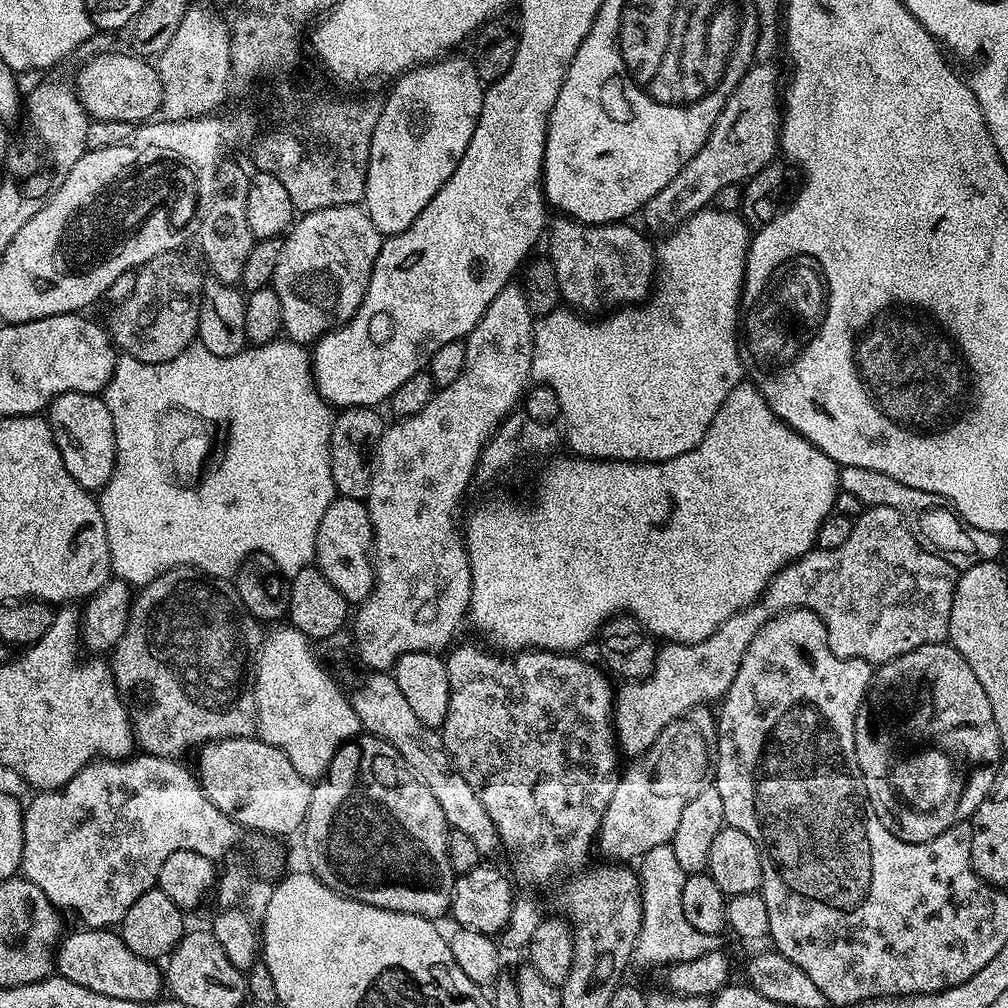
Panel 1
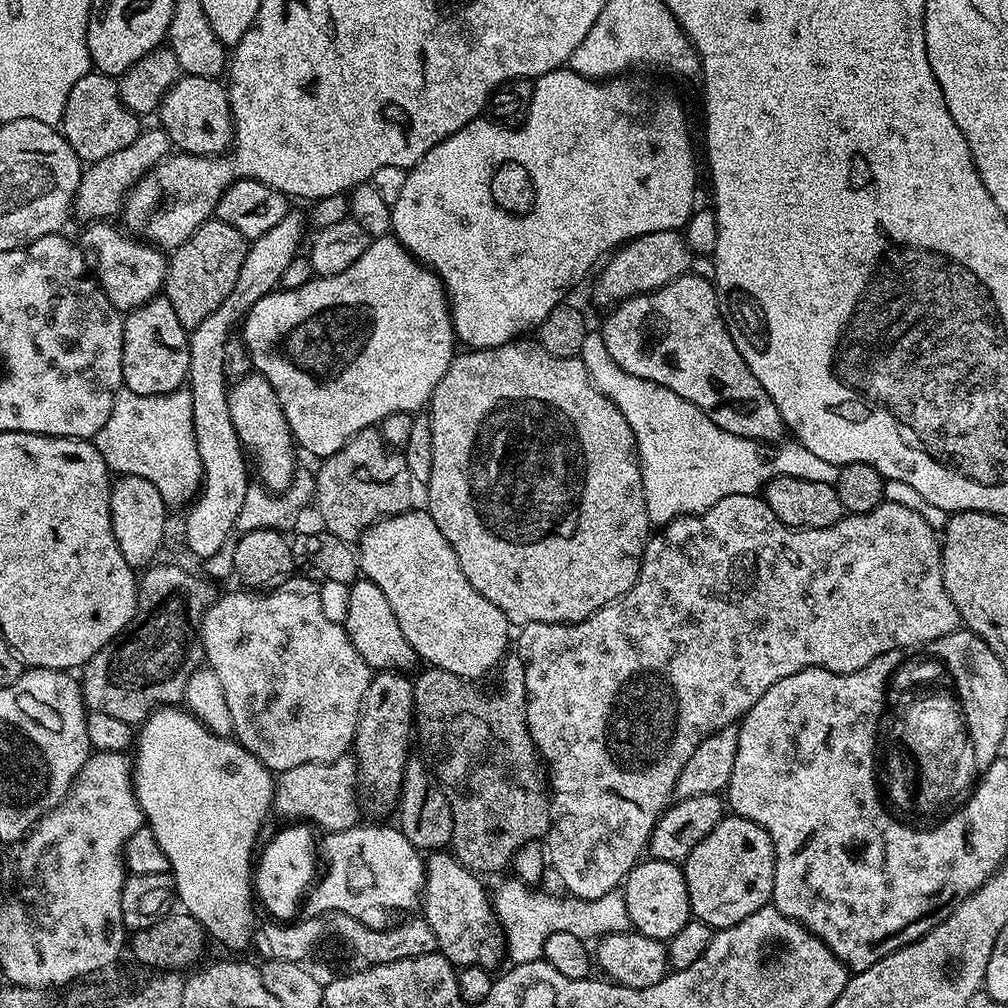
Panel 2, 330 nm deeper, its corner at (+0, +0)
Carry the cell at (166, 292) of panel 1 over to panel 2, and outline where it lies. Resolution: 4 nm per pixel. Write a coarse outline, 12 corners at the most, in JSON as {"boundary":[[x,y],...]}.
{"boundary":[[209,218],[171,249],[162,292],[184,328],[226,300],[249,241]]}

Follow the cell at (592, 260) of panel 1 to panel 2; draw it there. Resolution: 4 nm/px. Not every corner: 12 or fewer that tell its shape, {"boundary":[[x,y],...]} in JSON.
{"boundary":[[711,279],[619,301],[602,327],[626,374],[714,426],[786,436]]}

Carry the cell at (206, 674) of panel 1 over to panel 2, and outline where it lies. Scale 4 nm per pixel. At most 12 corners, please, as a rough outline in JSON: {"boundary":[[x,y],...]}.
{"boundary":[[176,564],[82,669],[85,705],[133,726],[179,705],[214,596]]}

